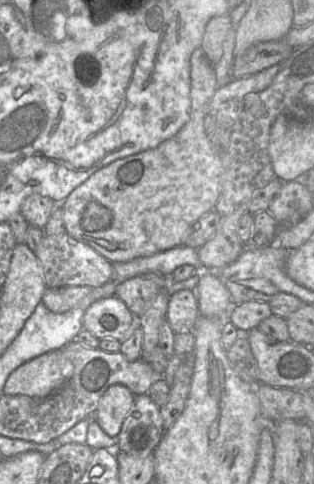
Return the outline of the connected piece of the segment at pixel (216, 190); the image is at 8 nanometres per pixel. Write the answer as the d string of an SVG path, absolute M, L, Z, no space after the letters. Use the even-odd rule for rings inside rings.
M201 48L195 49L191 54L190 81L190 116L174 136L154 148L102 167L61 202L67 233L91 246L112 263L128 262L185 245L194 224L202 216L215 210L221 192L223 153L210 142L204 129L204 119L208 115L208 106L218 83L213 65Z

